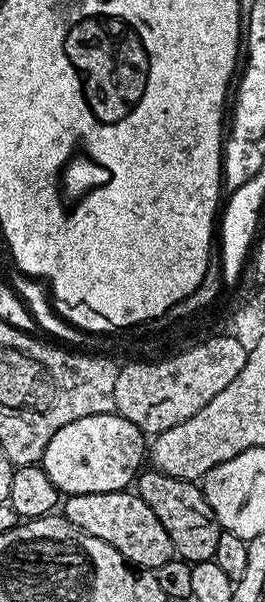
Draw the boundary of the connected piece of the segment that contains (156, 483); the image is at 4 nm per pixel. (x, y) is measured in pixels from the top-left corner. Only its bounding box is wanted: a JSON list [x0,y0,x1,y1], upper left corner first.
[136,470,223,564]

